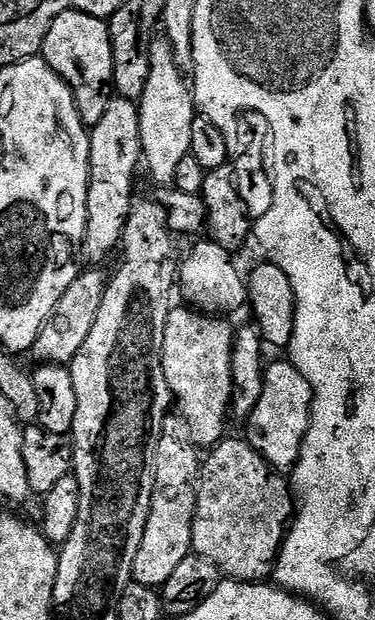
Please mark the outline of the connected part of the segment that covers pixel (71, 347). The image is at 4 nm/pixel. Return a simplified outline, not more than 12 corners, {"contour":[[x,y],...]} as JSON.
{"contour":[[83,268],[32,350],[69,366],[104,303],[108,277]]}

